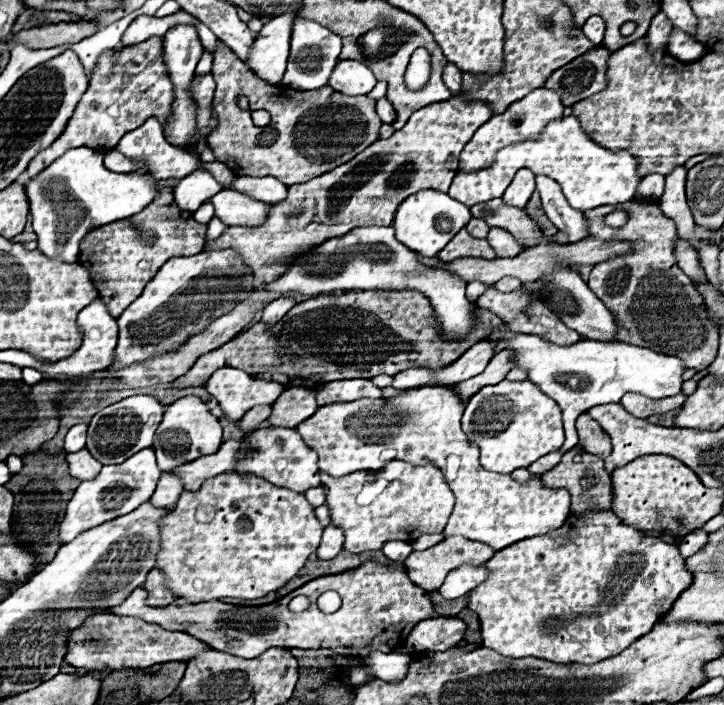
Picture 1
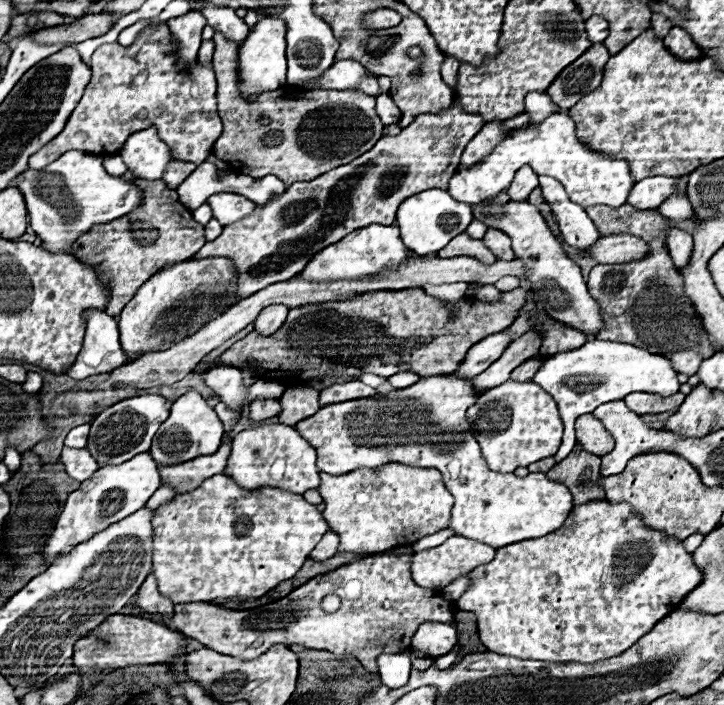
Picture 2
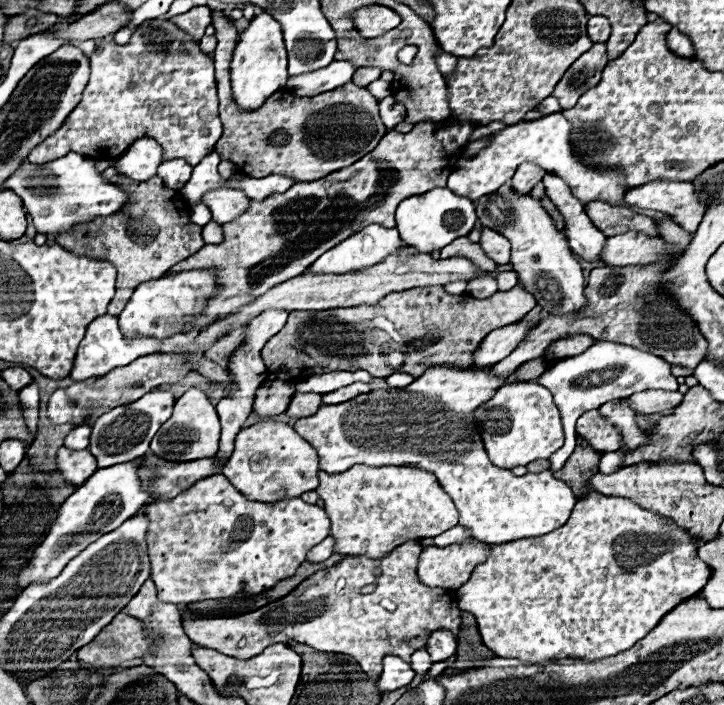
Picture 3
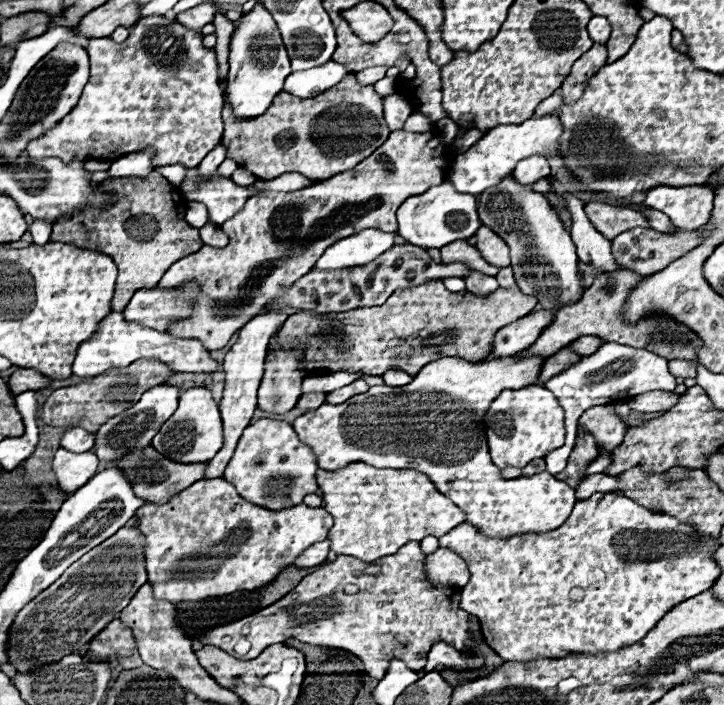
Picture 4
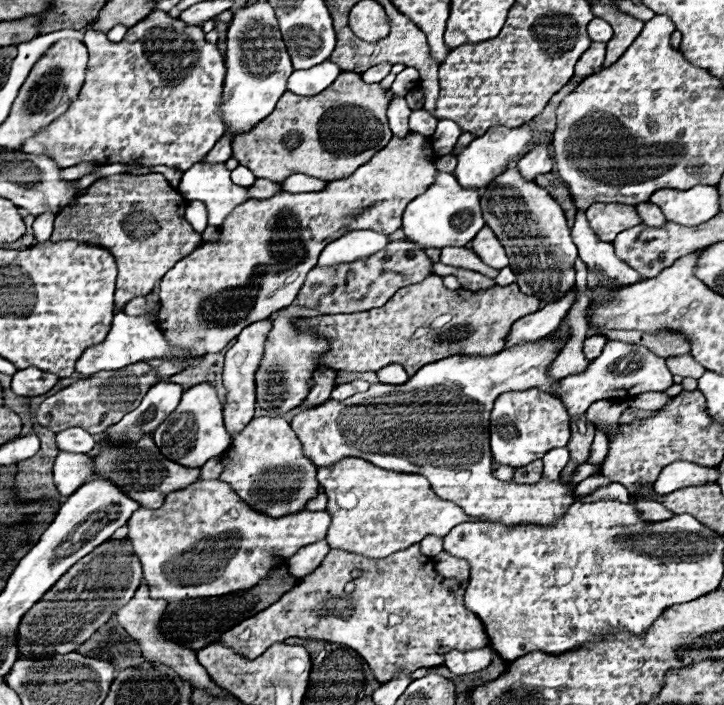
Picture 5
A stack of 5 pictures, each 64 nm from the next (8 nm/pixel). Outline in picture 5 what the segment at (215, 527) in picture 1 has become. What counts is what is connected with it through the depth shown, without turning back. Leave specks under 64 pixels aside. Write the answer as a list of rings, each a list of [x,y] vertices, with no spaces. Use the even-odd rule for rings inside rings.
[[[198,480],[184,490],[168,494],[162,508],[138,508],[128,520],[128,538],[132,540],[132,548],[142,562],[144,584],[148,584],[150,596],[164,598],[168,602],[180,602],[208,596],[224,596],[256,586],[262,578],[270,574],[274,566],[286,562],[300,548],[324,540],[330,522],[332,518],[326,510],[300,510],[294,514],[272,518],[258,510],[252,510],[246,502],[242,502],[230,488],[230,484],[222,480]]]

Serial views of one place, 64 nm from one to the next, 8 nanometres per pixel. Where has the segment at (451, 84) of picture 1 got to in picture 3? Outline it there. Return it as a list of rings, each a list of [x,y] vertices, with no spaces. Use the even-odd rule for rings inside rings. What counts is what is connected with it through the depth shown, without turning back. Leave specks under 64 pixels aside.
[[[438,50],[438,68],[440,68],[442,76],[450,76],[456,68],[456,62],[458,62],[456,56],[448,56],[448,52]]]

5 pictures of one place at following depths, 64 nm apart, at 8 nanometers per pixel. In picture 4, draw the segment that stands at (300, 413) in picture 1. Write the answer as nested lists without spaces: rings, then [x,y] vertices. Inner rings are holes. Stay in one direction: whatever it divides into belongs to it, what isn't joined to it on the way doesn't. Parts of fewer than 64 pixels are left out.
[[[312,392],[312,394],[302,394],[296,402],[296,410],[300,410],[302,414],[306,412],[312,412],[316,410],[318,406],[322,406],[326,400],[326,394],[324,392]]]

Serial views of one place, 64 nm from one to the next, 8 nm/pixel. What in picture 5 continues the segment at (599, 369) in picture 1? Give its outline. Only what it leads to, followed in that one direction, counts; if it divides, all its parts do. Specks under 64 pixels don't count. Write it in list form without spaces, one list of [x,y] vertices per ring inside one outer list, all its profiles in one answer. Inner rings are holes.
[[[608,342],[602,350],[602,354],[594,360],[590,360],[588,368],[580,374],[570,374],[562,380],[558,380],[556,394],[562,400],[562,404],[568,410],[570,418],[580,418],[588,406],[592,406],[598,400],[608,398],[626,398],[636,396],[644,392],[664,392],[672,386],[672,374],[666,368],[666,360],[652,354],[644,346],[632,346],[624,342]],[[566,446],[548,452],[548,454],[542,458],[542,460],[544,460],[544,476],[548,476],[548,480],[558,480],[562,468],[564,468],[566,462],[568,462],[568,456],[570,456],[570,452],[568,452]]]

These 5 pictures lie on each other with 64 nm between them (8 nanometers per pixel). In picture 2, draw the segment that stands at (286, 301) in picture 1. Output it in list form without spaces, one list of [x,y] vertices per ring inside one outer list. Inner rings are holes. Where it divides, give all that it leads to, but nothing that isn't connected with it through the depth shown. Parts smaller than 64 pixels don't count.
[[[272,304],[272,306],[268,306],[268,308],[264,308],[260,312],[260,316],[256,318],[256,326],[254,328],[260,334],[270,336],[272,332],[276,332],[276,328],[280,328],[280,324],[284,322],[286,314],[288,314],[288,306],[284,306],[284,304]]]

